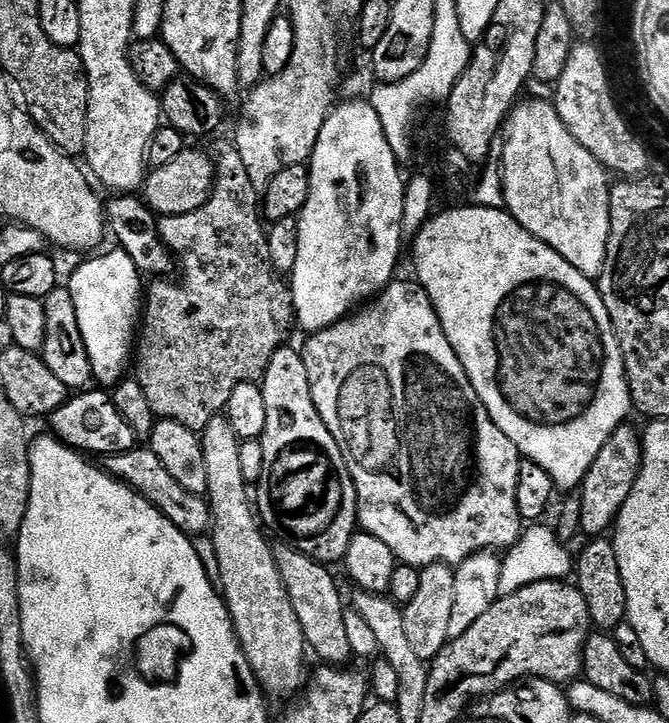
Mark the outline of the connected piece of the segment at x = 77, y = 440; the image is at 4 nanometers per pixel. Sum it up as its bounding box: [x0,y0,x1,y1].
[47,390,138,456]

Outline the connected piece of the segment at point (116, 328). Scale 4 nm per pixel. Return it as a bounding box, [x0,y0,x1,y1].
[66,250,142,386]

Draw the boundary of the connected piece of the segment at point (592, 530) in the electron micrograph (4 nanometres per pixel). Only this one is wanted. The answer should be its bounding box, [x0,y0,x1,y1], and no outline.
[578,422,644,536]

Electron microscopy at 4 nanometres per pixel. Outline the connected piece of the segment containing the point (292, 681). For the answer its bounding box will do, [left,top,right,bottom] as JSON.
[201,416,308,700]

